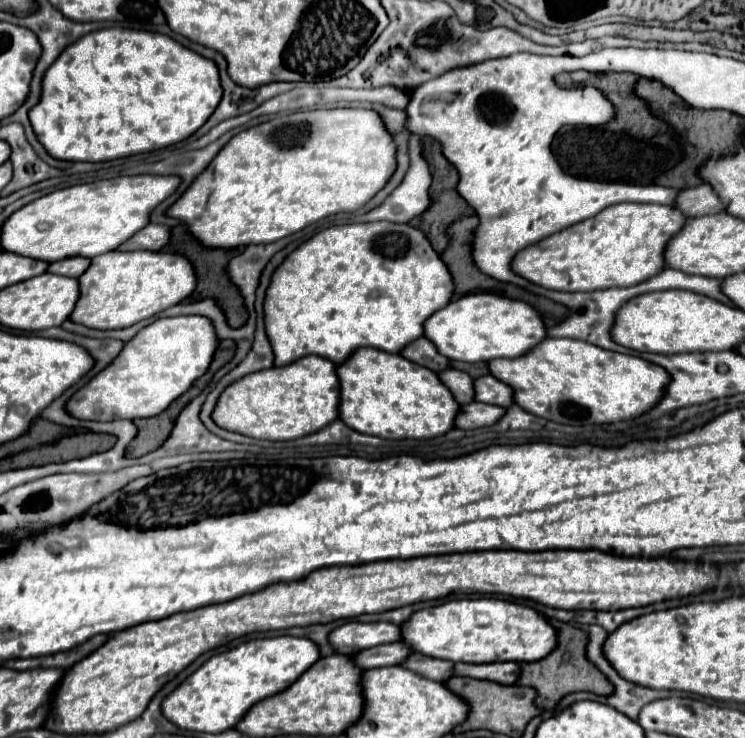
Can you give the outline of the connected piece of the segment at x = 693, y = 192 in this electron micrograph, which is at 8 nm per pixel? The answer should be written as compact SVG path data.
M707 184L697 188L679 190L675 198L675 208L681 210L685 216L693 218L697 214L717 214L723 212L723 202L717 200L717 194Z

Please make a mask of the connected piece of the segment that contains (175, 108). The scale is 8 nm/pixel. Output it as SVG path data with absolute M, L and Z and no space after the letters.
M103 28L103 30L89 32L85 38L79 38L77 42L67 46L67 50L63 50L61 56L47 68L41 84L43 84L41 100L29 110L29 120L37 134L37 140L43 144L47 154L57 160L67 160L67 162L105 162L105 160L117 160L117 158L151 152L151 150L159 150L159 148L177 144L177 142L189 138L197 128L201 128L207 122L209 114L213 114L213 110L217 108L217 102L221 100L219 74L211 60L205 60L199 54L183 48L169 36L155 34L155 32L143 32L143 30L127 30L127 28Z

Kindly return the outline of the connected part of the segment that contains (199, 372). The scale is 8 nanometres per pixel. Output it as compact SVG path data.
M205 316L159 318L125 342L117 358L67 400L65 410L73 414L73 418L97 422L151 418L163 412L205 374L215 348L217 336Z

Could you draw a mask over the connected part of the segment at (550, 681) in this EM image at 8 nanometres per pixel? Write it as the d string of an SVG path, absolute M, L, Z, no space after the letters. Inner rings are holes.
M551 620L551 624L557 628L559 632L559 646L543 660L537 662L529 662L529 664L521 664L521 678L517 684L521 686L531 686L537 690L537 706L551 710L559 704L559 700L571 692L593 692L599 696L611 696L613 694L613 684L597 670L597 666L587 658L585 648L589 644L589 636L585 630L575 628L571 624L559 622L559 620Z

